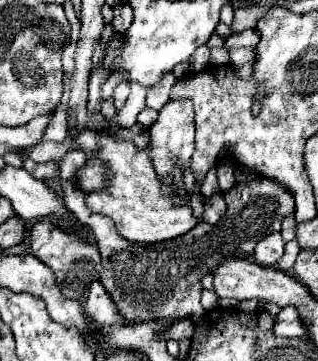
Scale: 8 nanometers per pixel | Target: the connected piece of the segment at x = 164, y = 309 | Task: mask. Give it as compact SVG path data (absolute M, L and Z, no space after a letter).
M71 149L63 155L59 163L61 173L61 187L63 187L63 201L67 209L85 225L91 227L93 237L99 243L101 251L101 285L109 293L111 301L115 303L119 315L131 323L145 323L153 319L181 319L191 317L193 321L201 321L205 315L205 309L201 307L201 279L209 273L213 273L225 259L237 257L239 249L243 253L249 253L255 249L255 245L269 233L277 233L281 229L281 223L285 217L295 213L295 197L293 193L279 185L273 179L259 177L253 181L253 193L249 185L237 183L233 189L223 193L223 199L227 203L229 215L223 215L215 225L209 223L197 223L189 233L145 245L145 243L131 243L123 239L109 217L93 213L85 205L85 193L75 187L75 171L83 165L85 151L83 149Z

